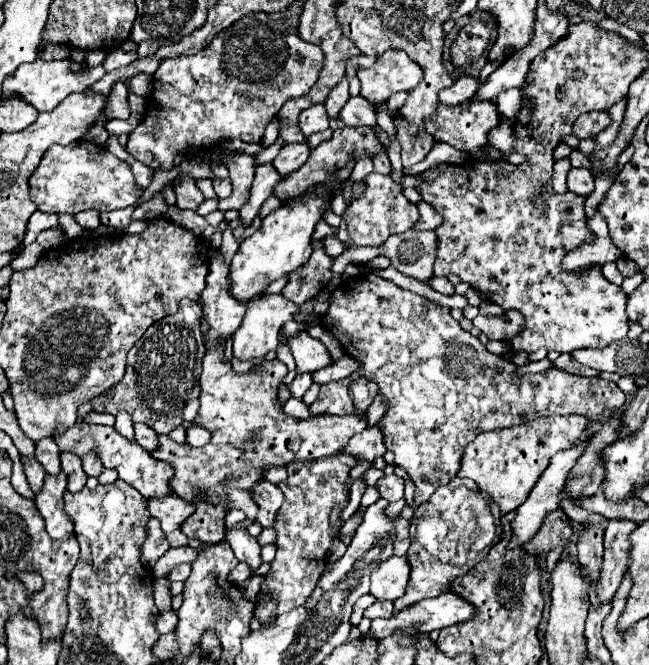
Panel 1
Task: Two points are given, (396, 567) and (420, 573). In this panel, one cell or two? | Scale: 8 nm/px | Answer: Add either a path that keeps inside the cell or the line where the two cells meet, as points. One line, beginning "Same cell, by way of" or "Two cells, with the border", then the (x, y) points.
Two cells, with the border (394, 603), (397, 598), (403, 596), (409, 581), (410, 566), (406, 556)

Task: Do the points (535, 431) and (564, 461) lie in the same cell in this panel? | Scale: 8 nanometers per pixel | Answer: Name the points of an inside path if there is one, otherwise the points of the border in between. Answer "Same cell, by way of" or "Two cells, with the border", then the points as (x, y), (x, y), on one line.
Two cells, with the border (526, 500), (531, 490), (535, 487), (537, 480), (540, 480), (541, 474), (549, 467), (553, 456), (557, 455), (557, 452), (568, 450), (576, 445)

